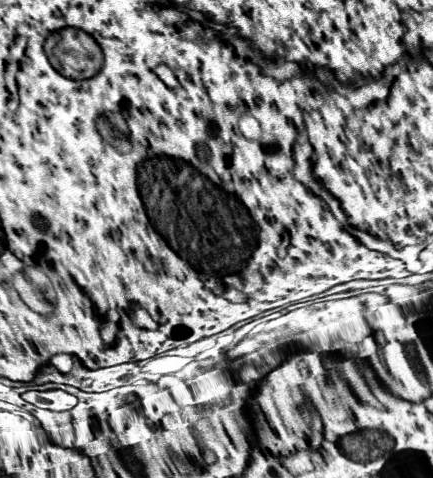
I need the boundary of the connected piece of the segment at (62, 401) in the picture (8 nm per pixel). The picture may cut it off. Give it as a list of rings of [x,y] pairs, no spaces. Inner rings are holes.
[[[27,391],[23,397],[31,405],[49,411],[69,411],[77,405],[77,397],[65,391]]]

